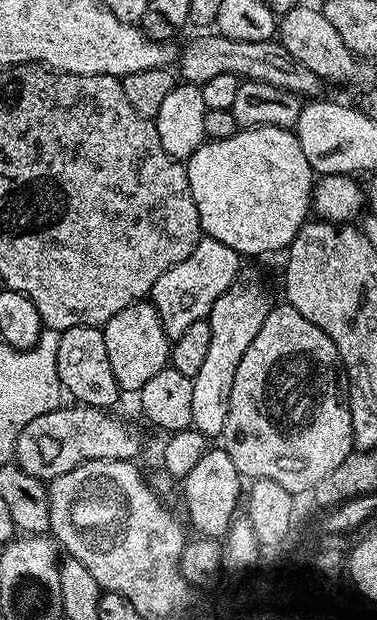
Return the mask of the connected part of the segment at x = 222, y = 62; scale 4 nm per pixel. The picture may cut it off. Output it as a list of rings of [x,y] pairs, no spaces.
[[[198,33],[191,43],[184,44],[176,71],[185,82],[199,85],[212,81],[212,77],[232,73],[243,81],[276,85],[276,89],[291,91],[299,97],[317,96],[314,94],[324,86],[323,80],[312,73],[308,65],[300,65],[300,61],[296,61],[280,41],[232,41],[217,33]]]

